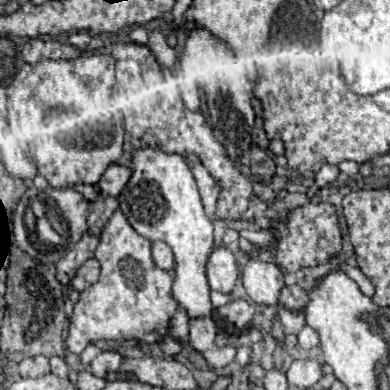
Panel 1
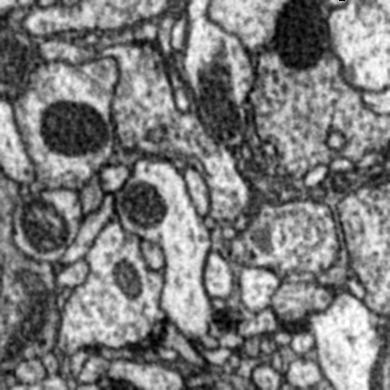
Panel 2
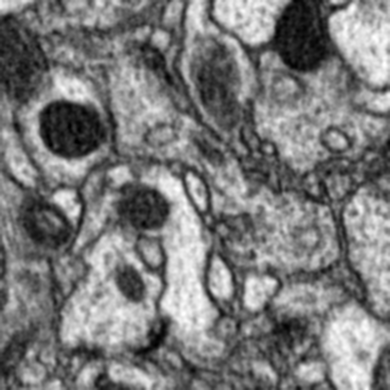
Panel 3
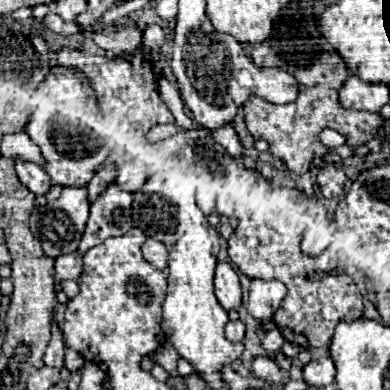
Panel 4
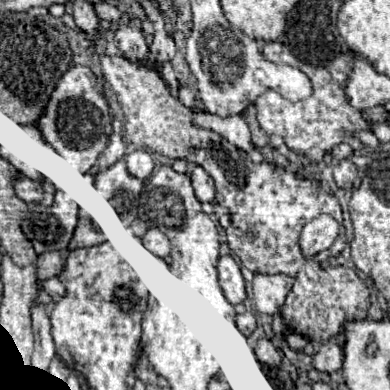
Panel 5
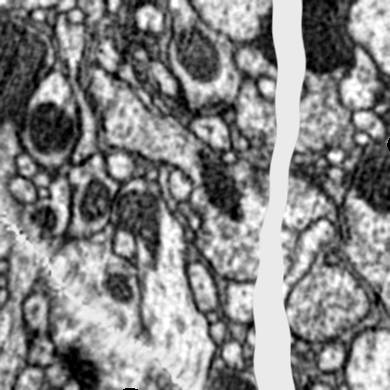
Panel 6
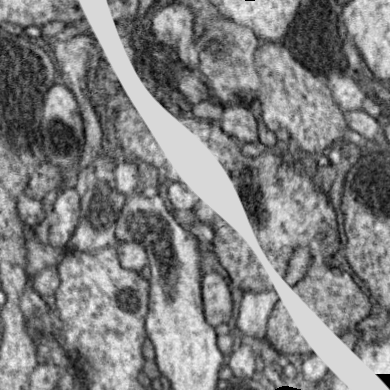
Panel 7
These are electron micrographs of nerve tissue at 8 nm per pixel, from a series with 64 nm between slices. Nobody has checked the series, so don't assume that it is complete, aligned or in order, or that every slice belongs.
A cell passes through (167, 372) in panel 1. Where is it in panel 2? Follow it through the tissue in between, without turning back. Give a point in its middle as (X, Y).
(152, 378)

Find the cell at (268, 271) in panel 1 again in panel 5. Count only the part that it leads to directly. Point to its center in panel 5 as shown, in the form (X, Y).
(270, 291)

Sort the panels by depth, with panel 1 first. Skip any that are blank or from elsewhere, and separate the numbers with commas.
1, 2, 3, 4, 5, 6, 7

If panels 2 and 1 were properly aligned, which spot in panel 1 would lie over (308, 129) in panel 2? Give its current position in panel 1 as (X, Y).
(315, 127)

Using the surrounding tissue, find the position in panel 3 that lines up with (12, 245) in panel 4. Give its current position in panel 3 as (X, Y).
(6, 242)

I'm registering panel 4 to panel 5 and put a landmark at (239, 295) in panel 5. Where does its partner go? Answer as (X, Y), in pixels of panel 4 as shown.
(236, 306)

